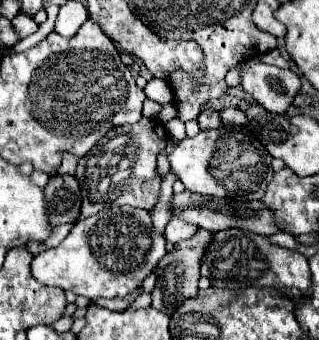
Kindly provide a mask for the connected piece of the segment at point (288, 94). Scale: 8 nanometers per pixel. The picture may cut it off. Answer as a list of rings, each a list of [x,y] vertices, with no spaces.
[[[256,58],[242,66],[240,78],[244,92],[268,112],[276,114],[284,114],[300,90],[300,78],[292,70],[282,70]]]

